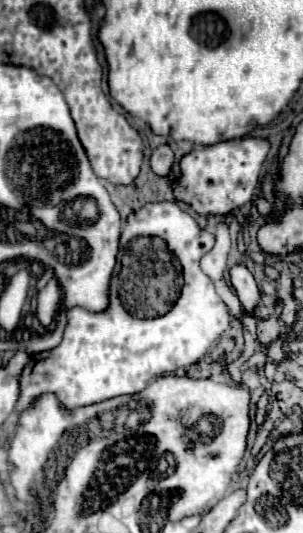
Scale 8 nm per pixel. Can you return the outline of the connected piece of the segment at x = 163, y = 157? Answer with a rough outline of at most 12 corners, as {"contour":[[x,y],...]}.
{"contour":[[170,146],[152,150],[150,166],[166,176],[176,162]]}

